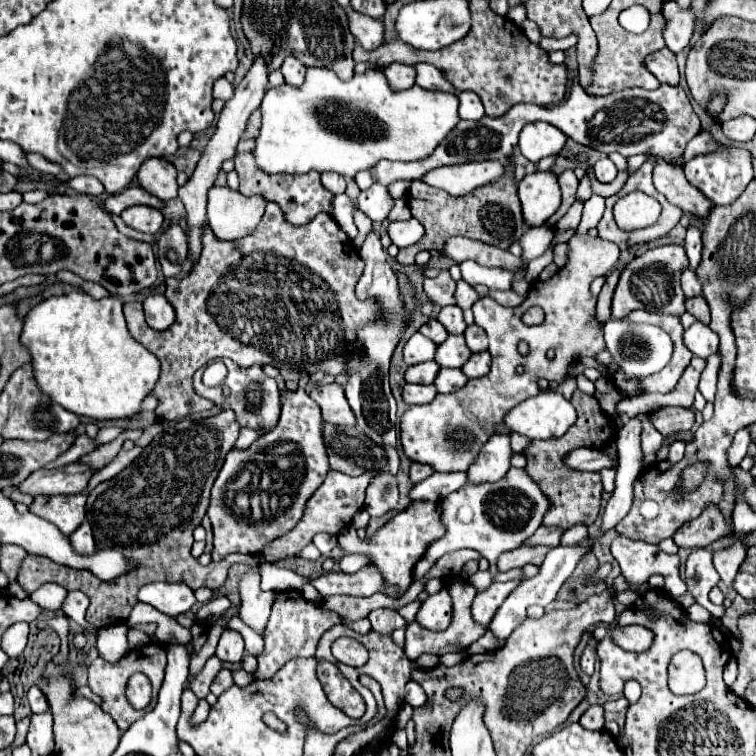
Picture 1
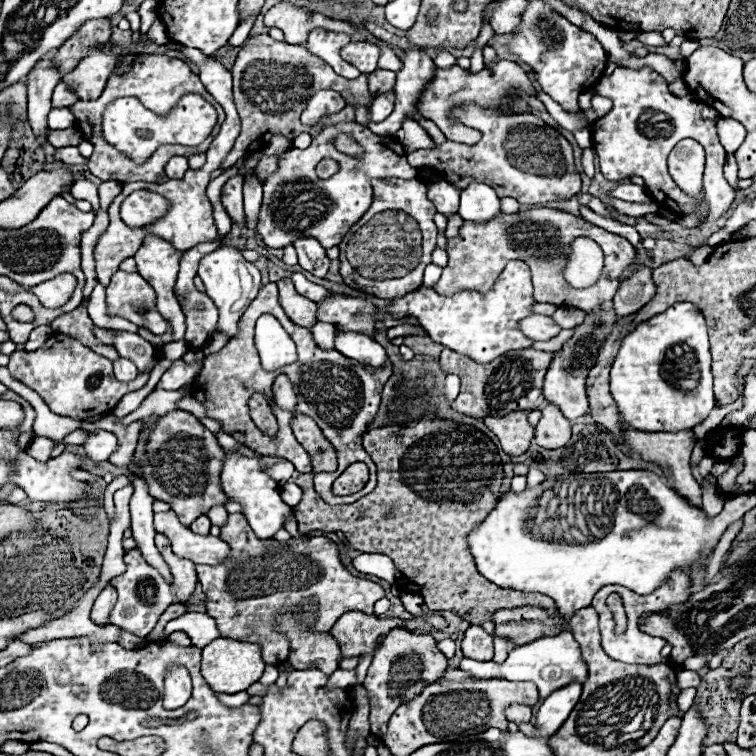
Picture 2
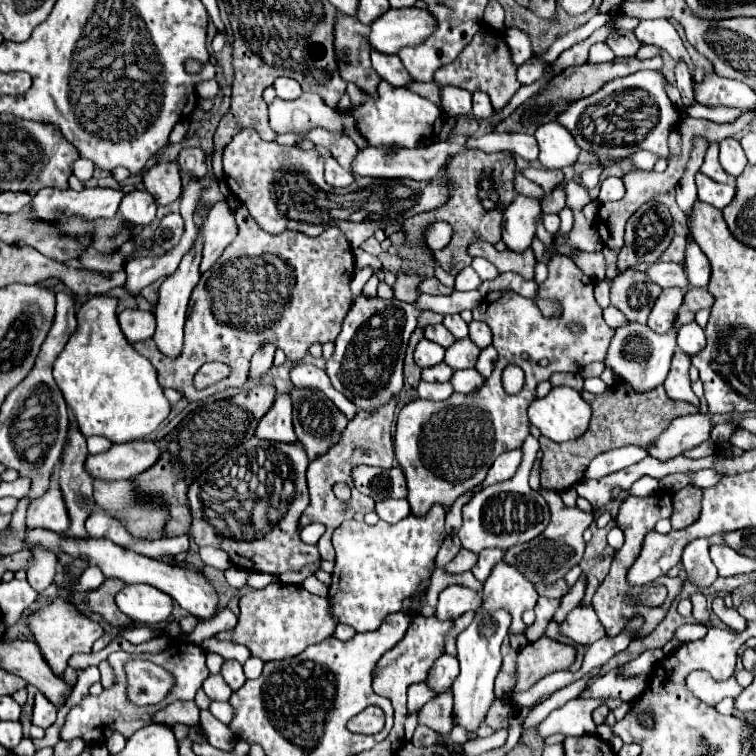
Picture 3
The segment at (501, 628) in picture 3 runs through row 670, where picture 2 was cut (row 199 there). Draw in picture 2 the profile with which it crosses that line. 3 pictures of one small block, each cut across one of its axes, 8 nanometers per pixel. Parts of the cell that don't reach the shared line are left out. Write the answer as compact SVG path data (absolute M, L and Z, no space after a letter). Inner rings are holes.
M472 182L468 188L460 194L460 208L458 214L464 220L476 220L486 222L500 214L500 200L496 192L482 182Z

